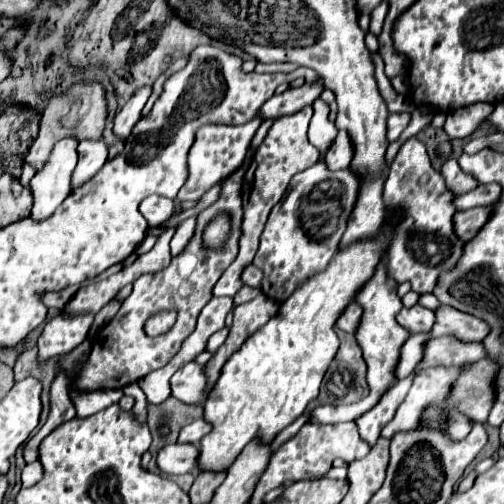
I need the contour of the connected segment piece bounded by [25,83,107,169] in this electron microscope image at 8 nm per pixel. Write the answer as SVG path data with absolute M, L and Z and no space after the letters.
M75 83L67 93L63 95L53 95L45 111L41 113L41 123L39 123L39 133L37 139L33 139L33 145L29 147L29 153L25 157L25 163L33 165L39 169L45 161L49 161L49 155L59 139L73 137L77 141L81 139L99 139L103 125L105 125L105 91L97 83Z

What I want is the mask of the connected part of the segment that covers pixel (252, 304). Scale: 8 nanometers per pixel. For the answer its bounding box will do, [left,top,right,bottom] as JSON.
[205,295,279,383]

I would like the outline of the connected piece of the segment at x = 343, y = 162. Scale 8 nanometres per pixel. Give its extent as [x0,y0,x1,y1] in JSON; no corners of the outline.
[325,131,353,171]

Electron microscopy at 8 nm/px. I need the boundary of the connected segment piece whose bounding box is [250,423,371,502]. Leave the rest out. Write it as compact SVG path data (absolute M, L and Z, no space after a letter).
M307 423L307 425L301 427L301 431L295 437L291 437L271 457L271 469L267 469L263 473L263 477L259 479L259 483L257 483L250 501L263 502L263 497L271 489L275 489L275 487L279 487L283 483L323 477L331 469L331 463L333 463L335 457L345 455L345 461L351 463L355 459L363 459L369 451L371 451L371 445L361 439L355 423L335 423L335 425L311 425L311 423Z

